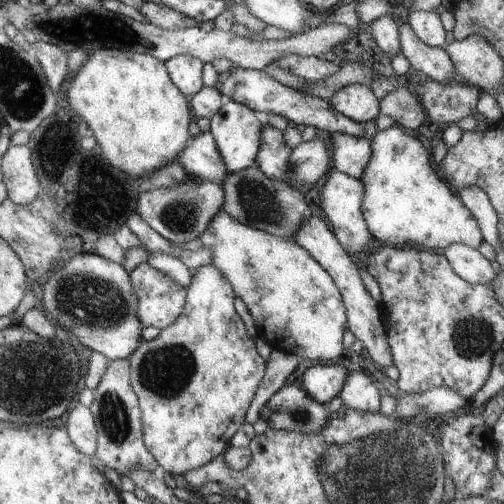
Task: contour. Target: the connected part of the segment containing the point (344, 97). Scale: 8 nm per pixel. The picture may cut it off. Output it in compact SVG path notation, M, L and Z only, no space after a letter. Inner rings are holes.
M359 84L346 85L338 89L331 97L328 104L332 108L363 125L365 122L376 120L380 112L379 99L370 87Z

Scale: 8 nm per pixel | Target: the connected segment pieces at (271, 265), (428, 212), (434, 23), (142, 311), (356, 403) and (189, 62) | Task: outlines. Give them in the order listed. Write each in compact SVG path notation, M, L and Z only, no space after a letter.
M220 209L210 221L208 228L199 236L204 247L210 247L212 265L230 281L235 295L242 298L255 322L258 334L264 337L273 349L295 354L300 360L330 362L340 355L348 355L343 345L347 328L347 314L339 288L329 272L318 264L298 243L271 235L270 233L243 225Z
M394 124L377 131L371 138L371 157L361 176L362 214L373 237L393 247L418 244L424 248L445 249L452 243L464 243L478 249L483 234L477 220L452 192L449 184L430 166L430 154L416 136L405 134Z
M414 11L405 14L406 20L420 39L431 47L444 47L446 33L439 14L433 11Z
M139 264L129 273L136 291L137 315L144 327L166 328L182 314L187 290L158 269Z
M351 360L347 366L349 373L345 378L339 395L347 408L358 409L362 412L380 411L380 393L374 386L372 376L355 360Z
M176 55L163 63L172 82L184 96L189 98L204 86L202 81L204 63L200 59Z

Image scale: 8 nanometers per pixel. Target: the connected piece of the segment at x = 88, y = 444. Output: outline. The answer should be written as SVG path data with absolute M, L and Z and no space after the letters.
M81 402L65 418L65 431L74 446L86 456L93 457L97 449L98 431L92 411Z

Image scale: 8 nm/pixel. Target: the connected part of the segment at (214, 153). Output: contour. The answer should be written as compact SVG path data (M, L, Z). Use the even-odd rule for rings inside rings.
M210 131L193 136L177 156L177 163L196 180L206 179L223 184L225 176L230 174Z

